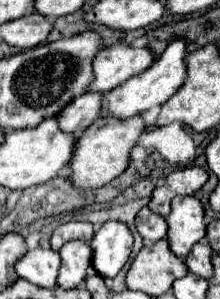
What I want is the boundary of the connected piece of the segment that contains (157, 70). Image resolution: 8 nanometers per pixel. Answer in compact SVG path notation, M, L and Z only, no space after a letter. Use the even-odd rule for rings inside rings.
M176 39L172 41L166 51L140 75L130 77L124 85L118 85L116 89L108 91L104 95L104 115L114 115L118 119L126 119L138 113L148 111L150 107L162 105L164 101L168 101L168 97L172 97L172 93L176 93L176 89L180 89L180 85L184 83L184 57L188 55L188 49L184 45L184 41Z

